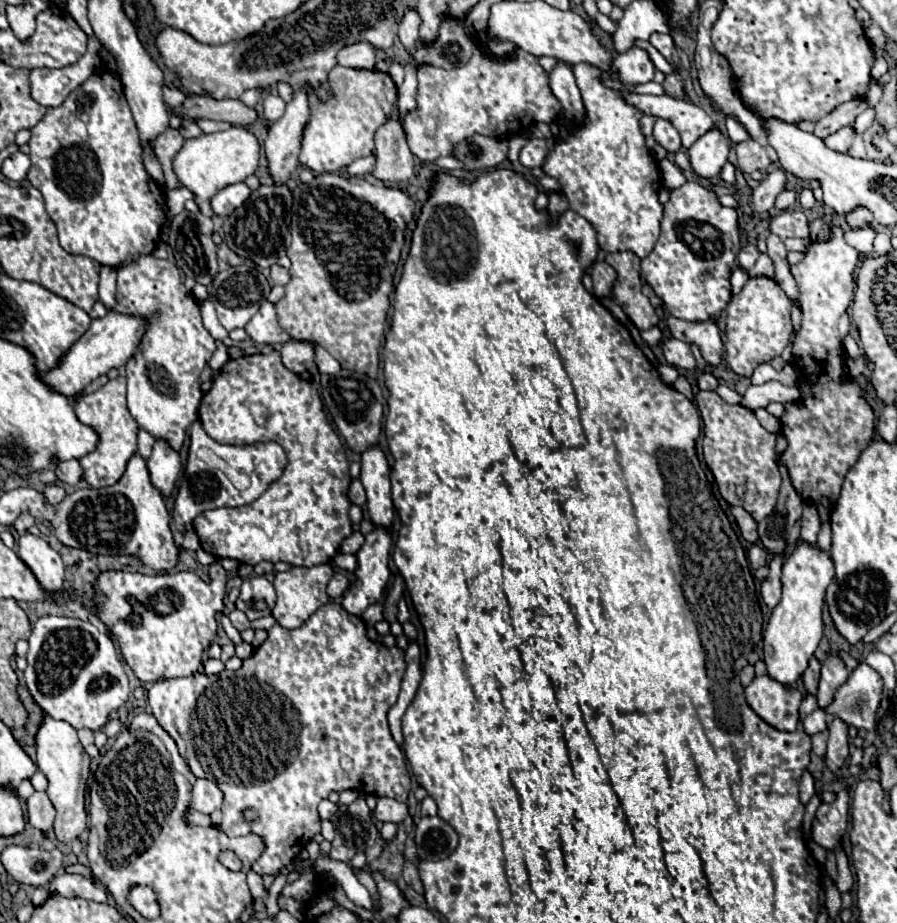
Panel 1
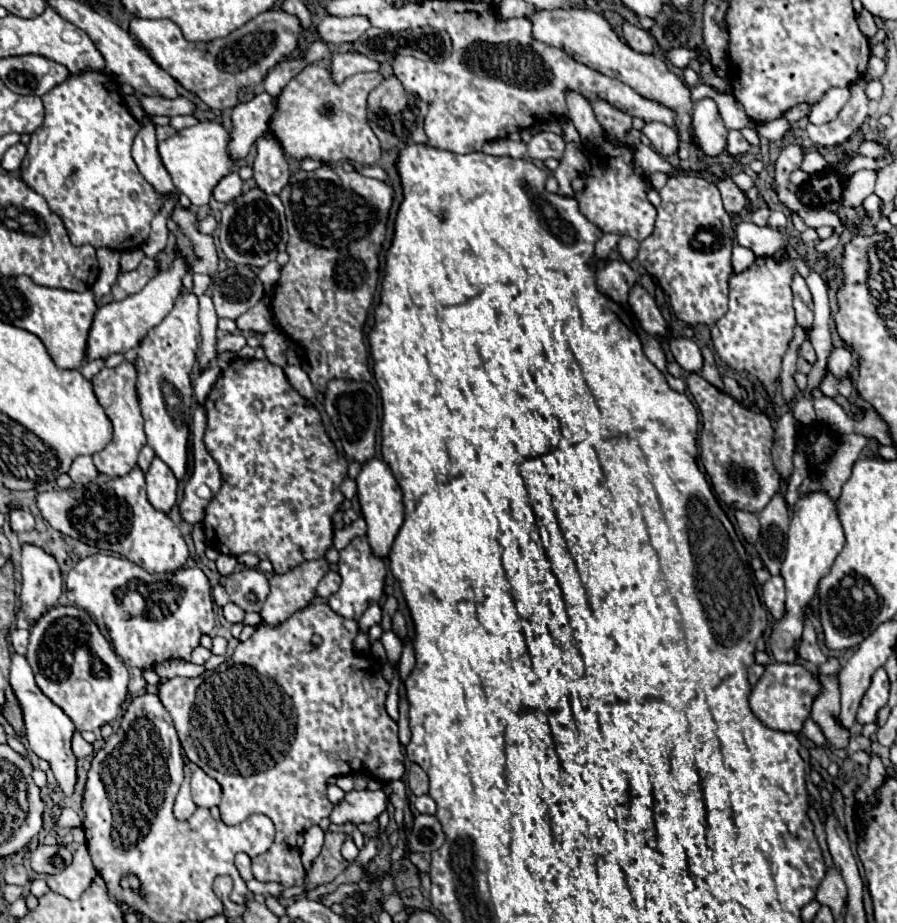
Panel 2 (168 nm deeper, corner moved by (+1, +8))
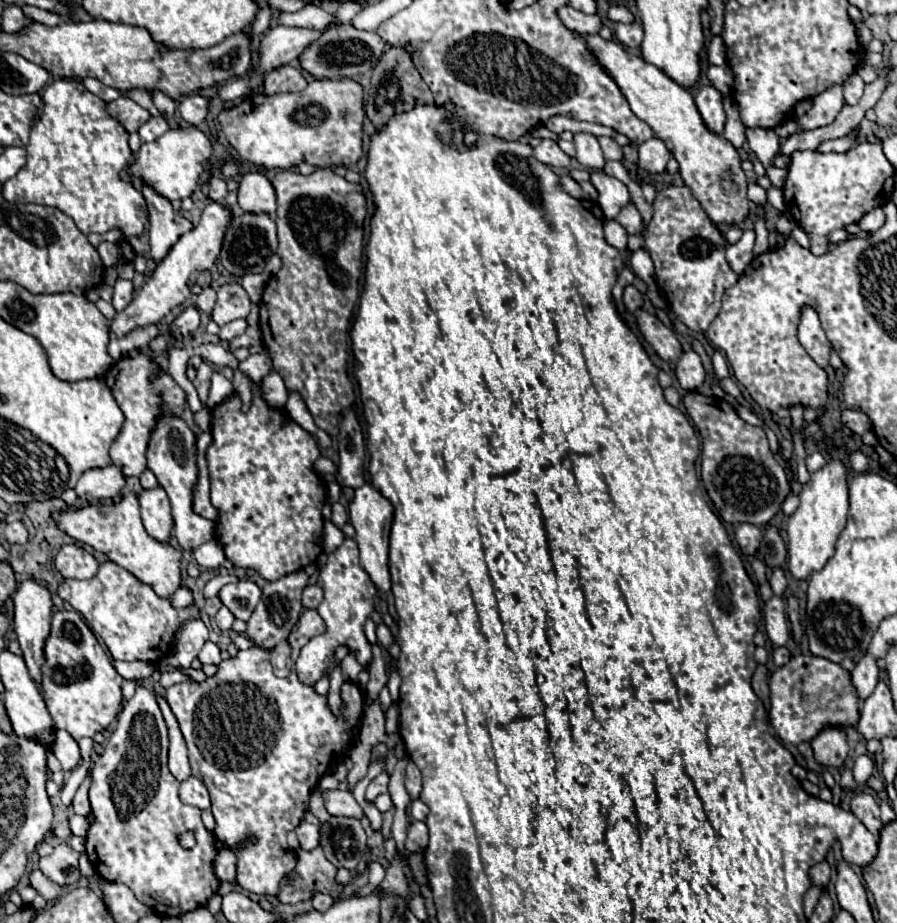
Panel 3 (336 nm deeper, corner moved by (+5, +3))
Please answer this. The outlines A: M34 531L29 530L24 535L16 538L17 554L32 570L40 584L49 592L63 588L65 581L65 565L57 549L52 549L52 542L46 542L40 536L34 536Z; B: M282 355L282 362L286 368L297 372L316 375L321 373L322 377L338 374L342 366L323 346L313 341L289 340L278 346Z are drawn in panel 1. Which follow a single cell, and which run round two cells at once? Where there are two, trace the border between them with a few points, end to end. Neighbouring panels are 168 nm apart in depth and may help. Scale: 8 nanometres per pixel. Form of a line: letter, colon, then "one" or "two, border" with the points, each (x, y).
A: one
B: two, border (316, 344), (314, 346), (314, 359), (316, 367), (320, 371)

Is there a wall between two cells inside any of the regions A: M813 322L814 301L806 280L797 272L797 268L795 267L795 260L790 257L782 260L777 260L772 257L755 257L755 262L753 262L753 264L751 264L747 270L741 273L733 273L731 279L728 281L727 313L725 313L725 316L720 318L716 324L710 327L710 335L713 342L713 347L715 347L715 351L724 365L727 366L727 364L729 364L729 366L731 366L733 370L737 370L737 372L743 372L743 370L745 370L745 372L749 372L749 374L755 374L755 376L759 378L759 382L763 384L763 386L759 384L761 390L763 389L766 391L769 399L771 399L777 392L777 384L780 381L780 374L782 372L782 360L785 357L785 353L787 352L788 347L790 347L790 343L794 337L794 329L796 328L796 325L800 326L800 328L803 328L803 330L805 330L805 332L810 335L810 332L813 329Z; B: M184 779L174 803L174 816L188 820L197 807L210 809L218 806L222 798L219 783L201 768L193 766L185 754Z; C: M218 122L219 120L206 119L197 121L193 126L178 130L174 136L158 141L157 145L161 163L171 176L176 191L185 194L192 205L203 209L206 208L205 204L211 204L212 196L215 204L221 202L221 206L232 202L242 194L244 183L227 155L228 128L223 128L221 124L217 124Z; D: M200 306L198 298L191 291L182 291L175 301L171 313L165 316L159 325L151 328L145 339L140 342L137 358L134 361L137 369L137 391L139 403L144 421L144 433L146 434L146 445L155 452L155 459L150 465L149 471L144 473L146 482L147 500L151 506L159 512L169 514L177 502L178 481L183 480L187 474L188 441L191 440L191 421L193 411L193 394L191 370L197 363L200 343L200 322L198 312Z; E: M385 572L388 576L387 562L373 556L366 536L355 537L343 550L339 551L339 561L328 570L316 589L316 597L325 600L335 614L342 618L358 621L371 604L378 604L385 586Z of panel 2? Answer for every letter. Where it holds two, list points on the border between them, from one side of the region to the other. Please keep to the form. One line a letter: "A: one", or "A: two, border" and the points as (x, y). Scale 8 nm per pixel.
A: two, border (797, 272), (790, 285), (796, 324)
B: two, border (193, 766), (189, 777), (189, 790), (192, 801), (197, 806)
C: two, border (235, 170), (227, 173), (212, 188), (212, 195)
D: two, border (156, 458), (158, 457), (170, 469), (177, 481)
E: two, border (336, 567), (340, 584), (325, 600)

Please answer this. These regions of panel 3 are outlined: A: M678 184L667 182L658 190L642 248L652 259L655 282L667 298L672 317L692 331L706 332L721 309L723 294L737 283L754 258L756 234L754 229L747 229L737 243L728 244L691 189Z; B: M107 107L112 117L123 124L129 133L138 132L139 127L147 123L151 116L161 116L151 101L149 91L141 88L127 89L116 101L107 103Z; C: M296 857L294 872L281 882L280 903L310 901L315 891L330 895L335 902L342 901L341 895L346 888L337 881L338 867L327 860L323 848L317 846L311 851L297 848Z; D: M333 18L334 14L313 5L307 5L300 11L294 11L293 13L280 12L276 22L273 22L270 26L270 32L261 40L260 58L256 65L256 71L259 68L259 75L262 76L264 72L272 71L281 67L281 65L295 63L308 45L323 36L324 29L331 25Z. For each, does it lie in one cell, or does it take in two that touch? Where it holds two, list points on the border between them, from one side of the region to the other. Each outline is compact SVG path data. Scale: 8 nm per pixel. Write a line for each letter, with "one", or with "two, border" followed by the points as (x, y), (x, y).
A: two, border (727, 243), (725, 247), (726, 261), (738, 276)
B: two, border (123, 93), (143, 106), (152, 115)
C: one
D: two, border (276, 22), (287, 26), (301, 26), (323, 30)

